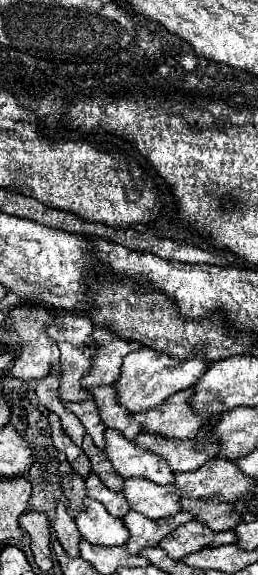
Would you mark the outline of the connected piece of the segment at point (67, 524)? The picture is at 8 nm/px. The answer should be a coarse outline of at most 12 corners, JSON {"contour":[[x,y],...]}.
{"contour":[[57,502],[55,536],[65,552],[79,556],[81,534],[63,502]]}

